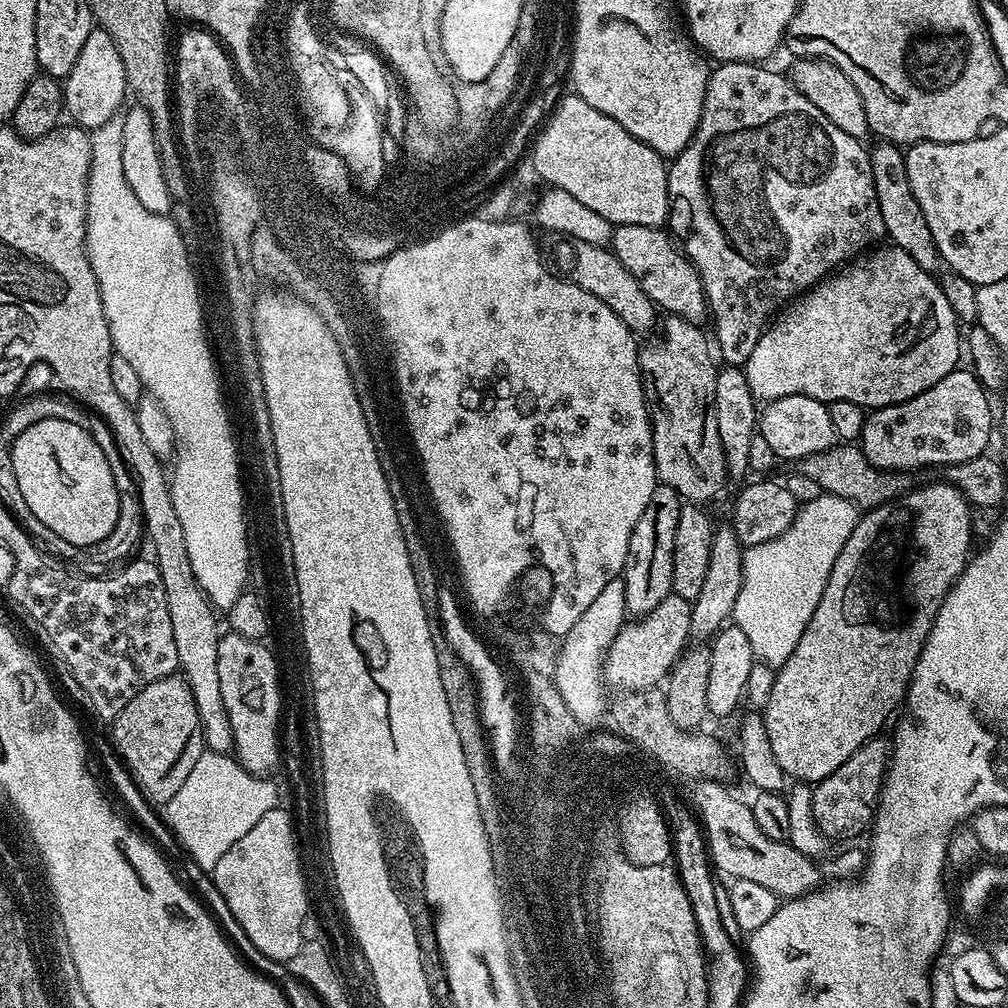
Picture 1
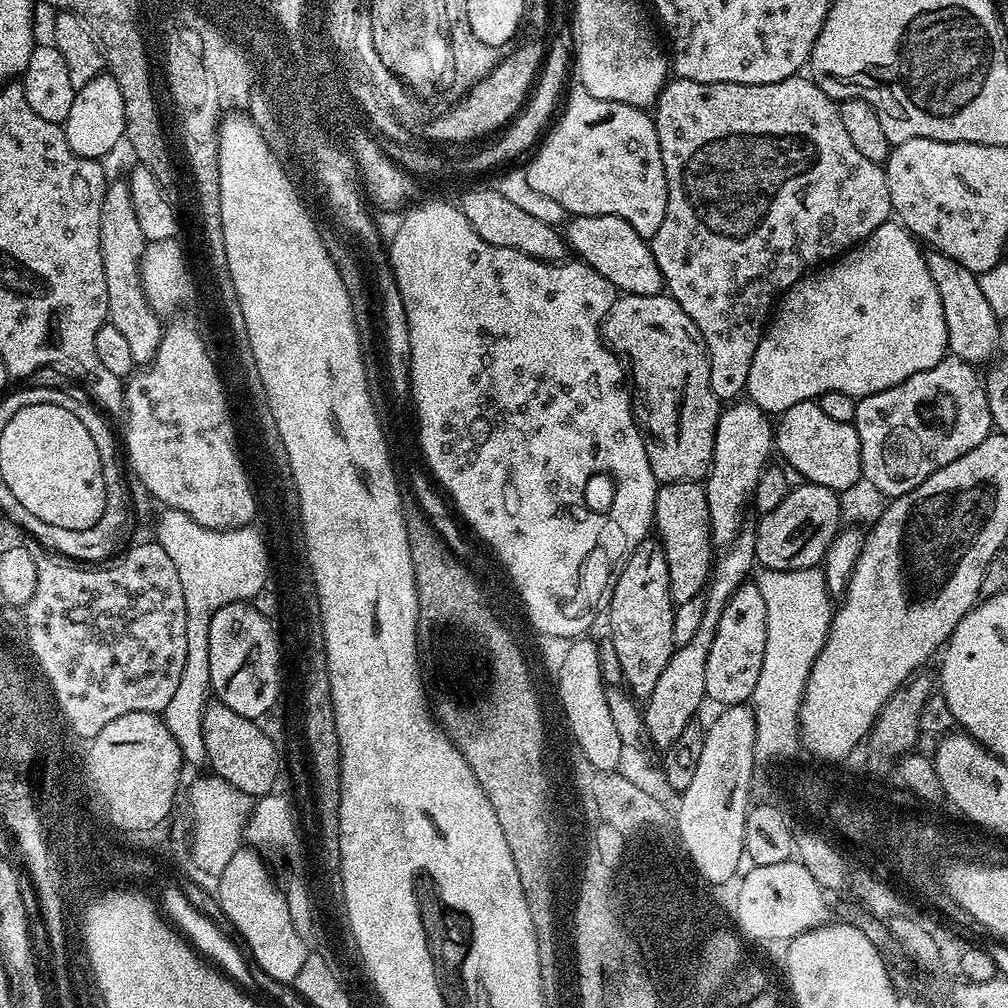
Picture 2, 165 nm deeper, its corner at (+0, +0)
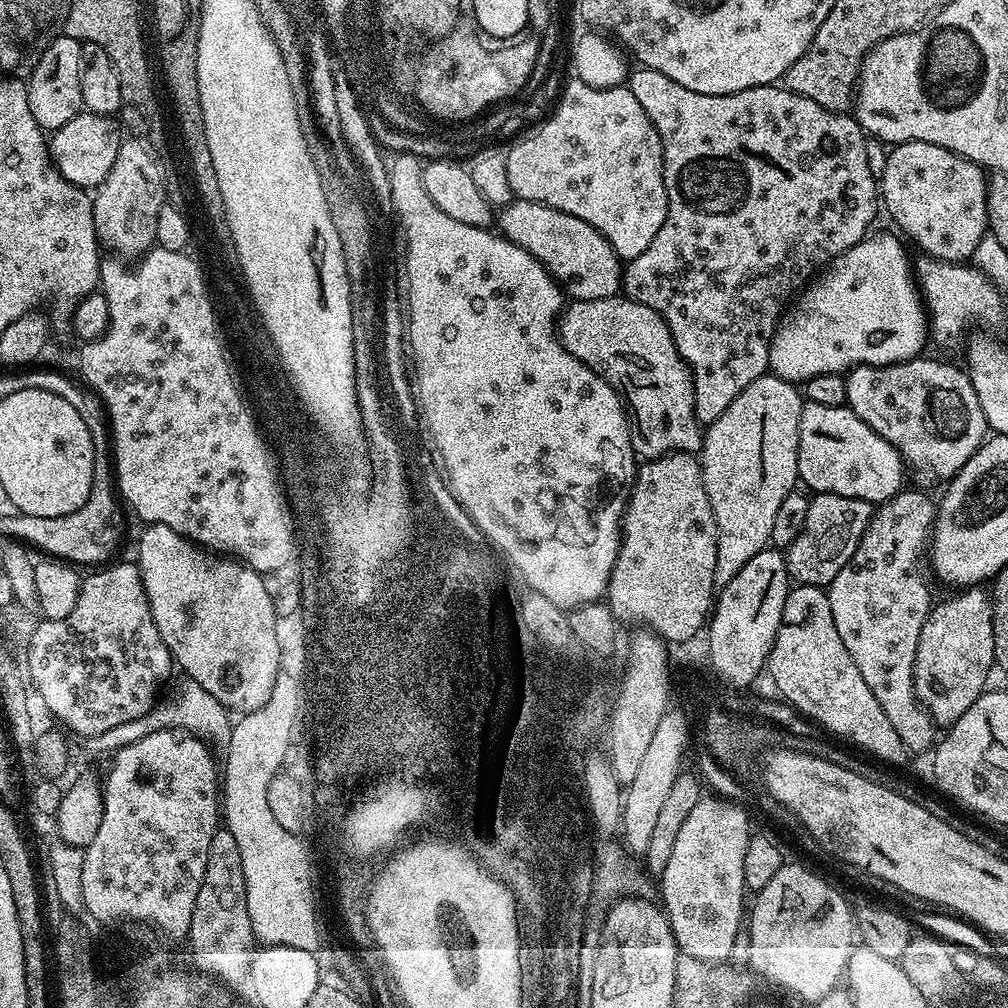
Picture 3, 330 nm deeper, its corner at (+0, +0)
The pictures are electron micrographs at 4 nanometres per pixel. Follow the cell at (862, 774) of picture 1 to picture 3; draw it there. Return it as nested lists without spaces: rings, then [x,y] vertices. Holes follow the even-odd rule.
[[[973,586],[957,591],[956,596],[935,605],[928,614],[928,620],[922,626],[918,638],[918,650],[914,658],[914,690],[916,699],[928,711],[933,721],[940,726],[950,726],[974,706],[974,702],[986,690],[988,671],[993,671],[996,655],[994,654],[994,626],[992,625],[992,601],[983,587]]]

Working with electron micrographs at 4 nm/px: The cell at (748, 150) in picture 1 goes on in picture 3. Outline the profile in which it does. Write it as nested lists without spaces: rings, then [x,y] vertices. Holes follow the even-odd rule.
[[[643,66],[637,69],[629,75],[626,86],[634,98],[642,102],[642,110],[646,110],[650,122],[654,122],[654,130],[658,130],[658,138],[662,142],[668,213],[666,222],[662,222],[662,230],[654,234],[654,242],[650,242],[638,258],[627,261],[622,288],[628,299],[650,306],[668,323],[680,357],[692,370],[696,386],[696,416],[701,425],[707,426],[719,418],[722,410],[726,410],[726,406],[730,406],[730,402],[734,402],[750,382],[769,371],[772,335],[776,333],[786,308],[784,296],[791,292],[799,293],[833,258],[841,256],[850,250],[850,246],[869,235],[871,228],[868,227],[876,216],[876,208],[878,212],[878,178],[870,174],[870,166],[866,162],[866,133],[855,115],[831,112],[818,106],[818,102],[802,98],[802,94],[776,84],[763,84],[734,94],[698,94],[694,90],[686,90],[686,86],[678,86],[678,82],[670,82],[670,78],[666,78],[666,74],[658,74],[658,70]]]

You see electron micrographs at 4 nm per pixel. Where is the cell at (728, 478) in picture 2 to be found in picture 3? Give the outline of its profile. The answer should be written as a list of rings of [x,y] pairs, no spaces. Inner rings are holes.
[[[760,376],[712,424],[707,425],[702,445],[702,467],[704,485],[714,510],[714,522],[718,530],[718,558],[716,559],[716,583],[723,586],[764,548],[769,547],[774,517],[778,506],[790,495],[798,484],[798,426],[802,418],[805,399],[801,389],[780,376]]]

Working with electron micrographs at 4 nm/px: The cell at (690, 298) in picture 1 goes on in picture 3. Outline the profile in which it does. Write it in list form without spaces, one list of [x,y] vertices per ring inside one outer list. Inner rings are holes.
[[[513,199],[512,203],[499,213],[499,231],[503,239],[514,242],[519,248],[524,248],[534,259],[539,260],[547,268],[548,273],[556,279],[557,284],[572,300],[597,300],[610,298],[621,291],[624,279],[624,268],[620,255],[610,246],[610,242],[590,222],[582,222],[582,218],[574,218],[574,214],[566,214],[562,210],[554,210],[545,204],[533,200]]]

